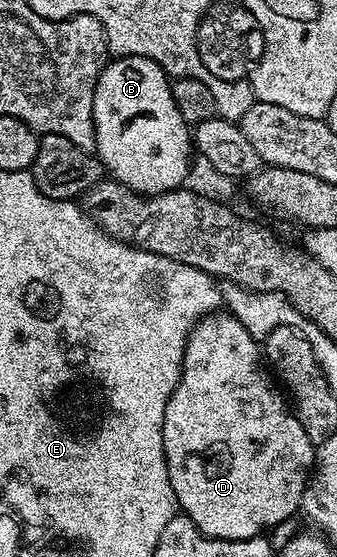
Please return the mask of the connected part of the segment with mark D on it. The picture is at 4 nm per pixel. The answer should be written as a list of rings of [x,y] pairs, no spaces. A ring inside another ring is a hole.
[[[227,313],[205,315],[190,333],[188,344],[184,350],[184,364],[180,370],[180,380],[166,405],[162,437],[164,438],[164,456],[168,466],[168,476],[170,485],[174,489],[177,508],[187,515],[190,521],[194,521],[194,525],[202,534],[209,535],[212,539],[254,539],[261,533],[278,526],[282,521],[293,518],[300,511],[300,502],[314,466],[317,448],[310,441],[310,437],[306,437],[306,429],[302,429],[295,410],[289,406],[281,388],[274,382],[273,376],[262,358],[261,344],[253,335],[246,333],[242,321],[238,321],[233,315]]]

